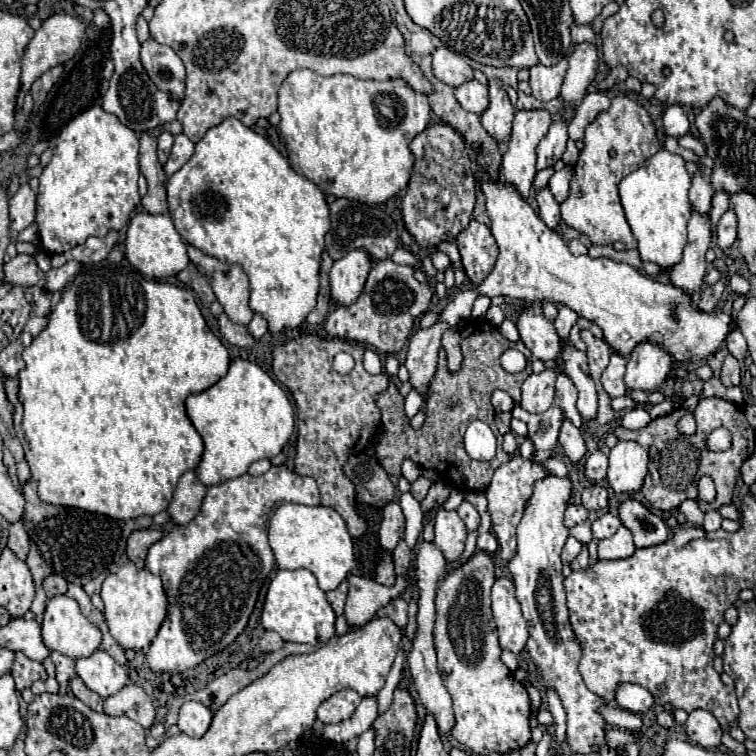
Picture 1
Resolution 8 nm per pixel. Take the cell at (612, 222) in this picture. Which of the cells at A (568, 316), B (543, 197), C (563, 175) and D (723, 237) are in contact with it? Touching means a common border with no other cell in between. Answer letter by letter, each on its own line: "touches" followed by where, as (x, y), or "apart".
A: apart
B: touches (560, 215)
C: touches (569, 185)
D: apart

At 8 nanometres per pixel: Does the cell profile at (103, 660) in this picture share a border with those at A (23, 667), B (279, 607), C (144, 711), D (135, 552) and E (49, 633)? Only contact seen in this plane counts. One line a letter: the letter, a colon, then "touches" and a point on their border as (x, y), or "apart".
A: apart
B: apart
C: touches (117, 691)
D: apart
E: touches (89, 655)

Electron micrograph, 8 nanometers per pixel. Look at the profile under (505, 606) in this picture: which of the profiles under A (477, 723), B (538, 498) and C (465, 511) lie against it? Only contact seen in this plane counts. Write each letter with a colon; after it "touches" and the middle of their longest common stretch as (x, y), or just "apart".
A: touches (492, 616)
B: touches (521, 611)
C: apart

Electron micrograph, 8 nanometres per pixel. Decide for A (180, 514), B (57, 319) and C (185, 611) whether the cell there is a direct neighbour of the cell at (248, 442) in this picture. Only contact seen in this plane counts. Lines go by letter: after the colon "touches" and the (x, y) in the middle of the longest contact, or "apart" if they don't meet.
A: touches (199, 479)
B: touches (191, 420)
C: touches (226, 480)

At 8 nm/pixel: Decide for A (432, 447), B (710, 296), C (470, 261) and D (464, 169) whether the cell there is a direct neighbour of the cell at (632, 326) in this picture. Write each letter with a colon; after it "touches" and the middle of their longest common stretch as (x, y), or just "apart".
A: touches (435, 371)
B: touches (702, 310)
C: touches (495, 261)
D: touches (478, 179)

